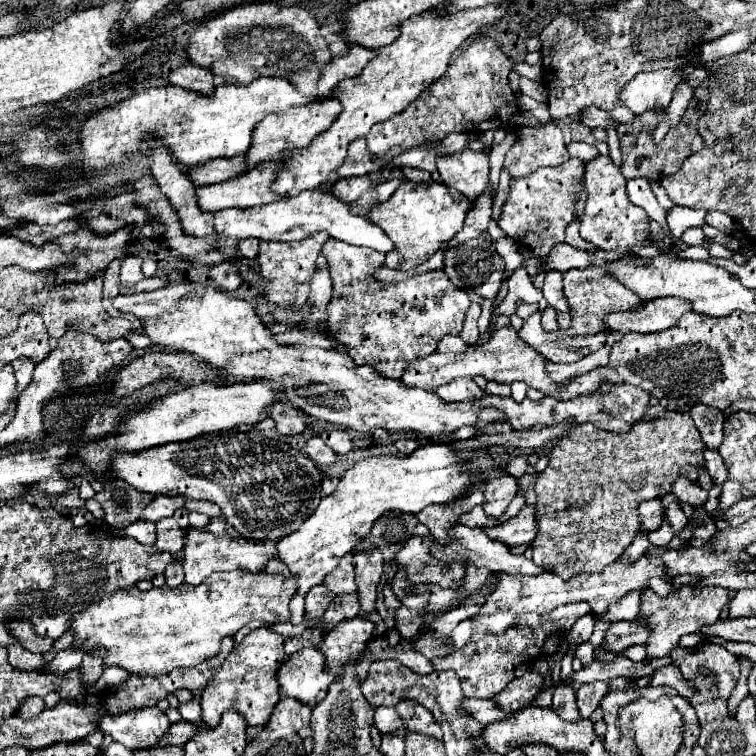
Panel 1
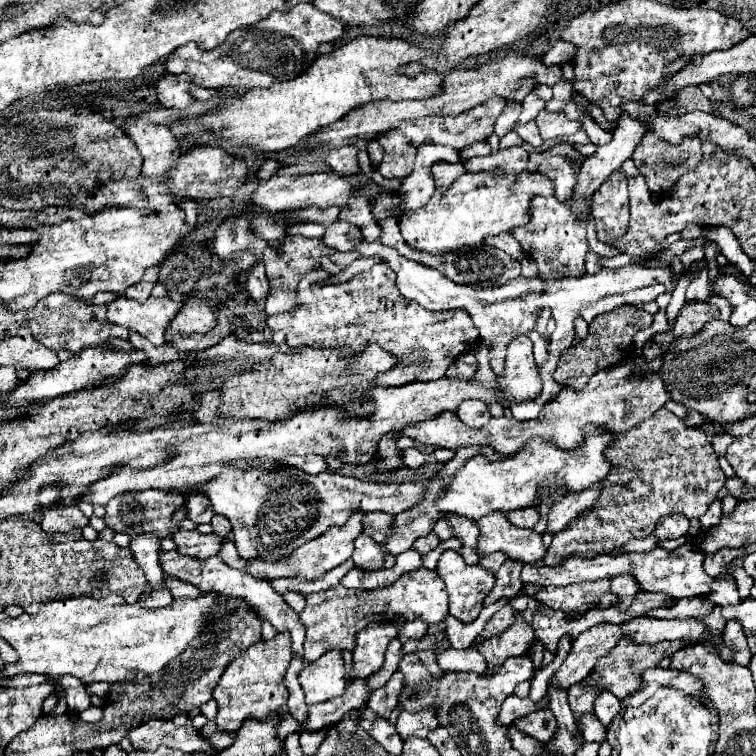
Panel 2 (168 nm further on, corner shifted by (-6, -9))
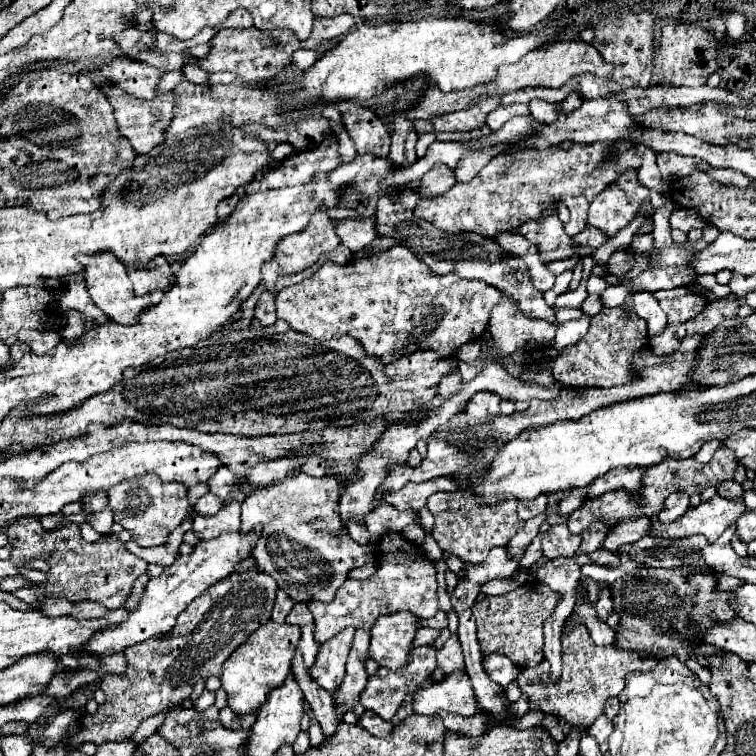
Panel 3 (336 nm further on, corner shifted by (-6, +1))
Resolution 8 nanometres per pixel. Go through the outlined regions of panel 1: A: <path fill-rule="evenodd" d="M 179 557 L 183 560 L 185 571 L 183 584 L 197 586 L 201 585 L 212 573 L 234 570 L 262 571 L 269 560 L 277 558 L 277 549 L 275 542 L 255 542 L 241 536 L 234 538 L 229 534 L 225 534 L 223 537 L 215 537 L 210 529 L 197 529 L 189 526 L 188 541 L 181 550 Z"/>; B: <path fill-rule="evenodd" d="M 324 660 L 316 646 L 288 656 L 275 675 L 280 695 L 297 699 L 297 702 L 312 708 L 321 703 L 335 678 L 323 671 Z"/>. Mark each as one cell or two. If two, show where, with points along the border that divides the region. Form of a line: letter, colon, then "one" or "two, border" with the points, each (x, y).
A: one
B: one

